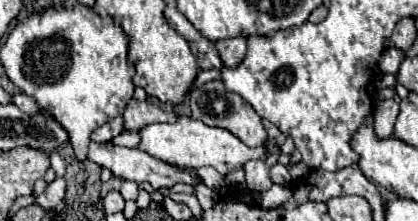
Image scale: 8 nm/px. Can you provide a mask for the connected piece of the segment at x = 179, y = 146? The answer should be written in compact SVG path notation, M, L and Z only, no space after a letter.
M180 116L174 124L150 124L144 126L140 130L142 142L140 142L140 150L148 152L150 156L164 160L164 162L174 162L180 166L188 166L188 168L202 168L202 166L212 166L216 168L222 176L228 176L232 170L242 168L248 160L266 160L268 156L268 148L256 146L250 148L246 146L240 138L236 138L232 132L224 130L224 128L210 128L204 122Z

